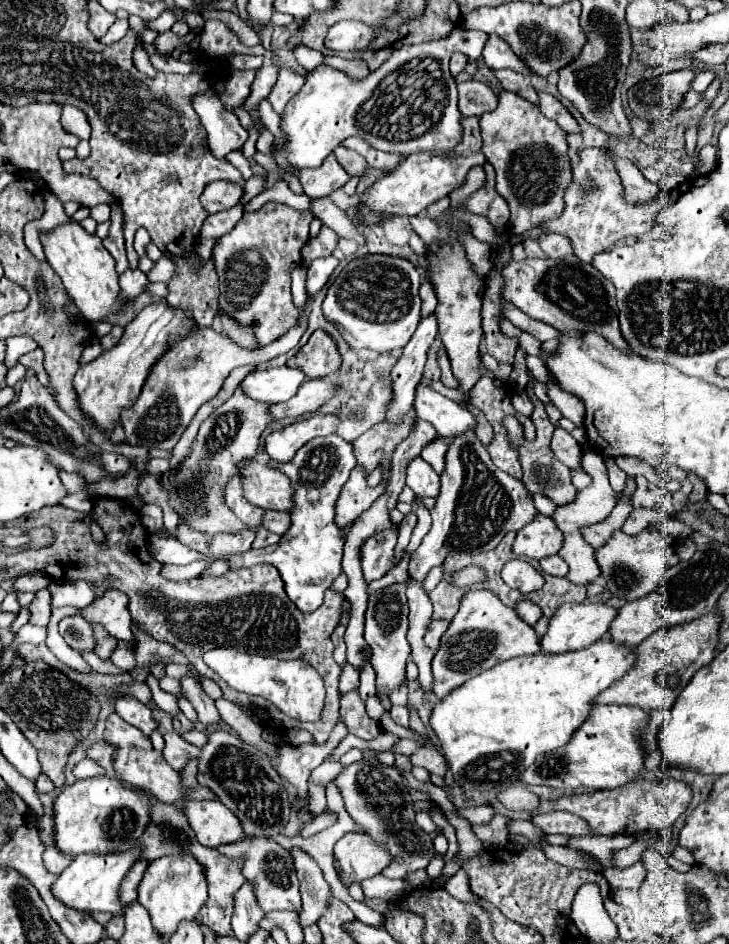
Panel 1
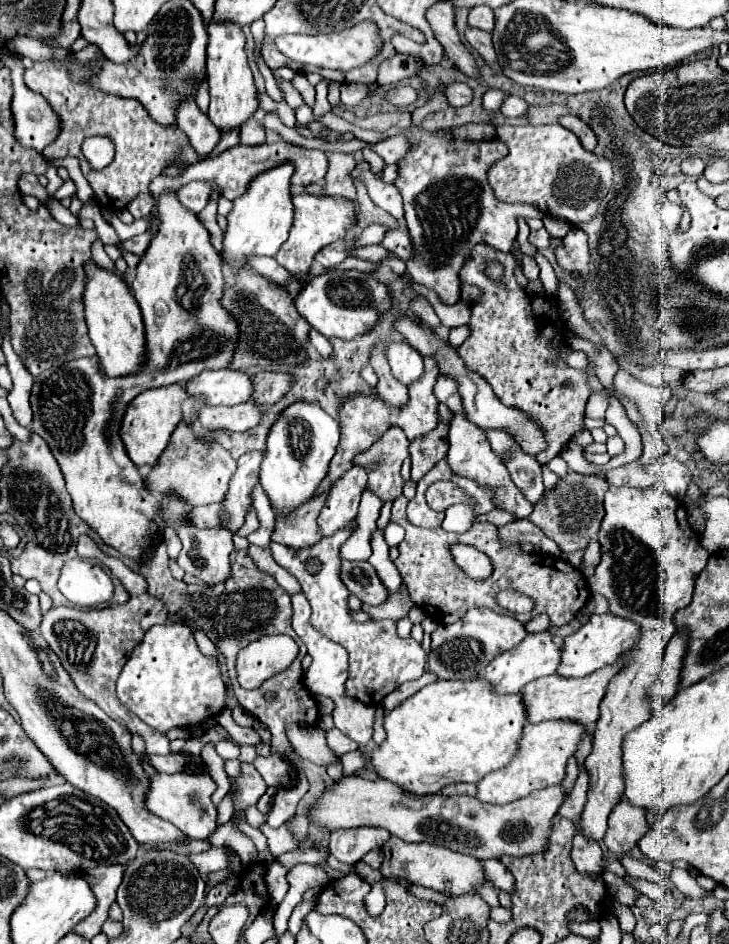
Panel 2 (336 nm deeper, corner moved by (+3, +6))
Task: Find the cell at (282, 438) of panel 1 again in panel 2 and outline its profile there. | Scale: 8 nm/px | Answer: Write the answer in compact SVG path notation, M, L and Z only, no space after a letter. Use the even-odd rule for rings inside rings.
M245 452L237 462L239 468L231 478L231 486L227 492L227 500L223 500L223 510L225 510L225 518L227 522L223 524L225 528L237 532L239 526L245 522L245 516L253 504L253 490L259 484L259 470L261 470L261 462L263 462L263 452Z

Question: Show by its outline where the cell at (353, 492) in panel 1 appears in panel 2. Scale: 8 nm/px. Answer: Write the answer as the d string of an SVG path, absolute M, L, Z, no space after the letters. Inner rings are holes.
M323 492L323 494L317 494L311 502L307 502L307 506L303 506L303 510L295 514L295 518L287 518L287 522L283 522L283 518L277 518L277 526L271 534L271 540L291 548L311 546L319 542L321 530L317 524L317 516L325 506L325 502L327 502L327 494Z

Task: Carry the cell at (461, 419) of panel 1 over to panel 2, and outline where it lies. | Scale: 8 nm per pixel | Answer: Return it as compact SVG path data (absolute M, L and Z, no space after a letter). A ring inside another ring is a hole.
M403 342L403 344L389 344L387 360L389 360L393 376L401 384L405 384L405 386L411 386L423 374L423 358L407 342Z

